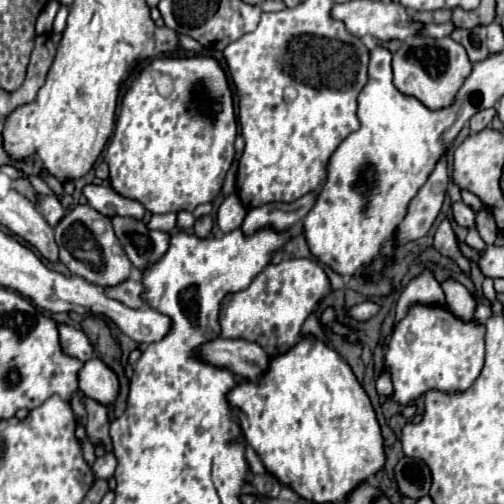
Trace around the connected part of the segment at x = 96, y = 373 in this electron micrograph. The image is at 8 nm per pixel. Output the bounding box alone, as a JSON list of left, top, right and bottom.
[78,359,120,405]

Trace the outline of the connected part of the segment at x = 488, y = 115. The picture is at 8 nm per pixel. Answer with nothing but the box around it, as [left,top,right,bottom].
[470,109,496,133]

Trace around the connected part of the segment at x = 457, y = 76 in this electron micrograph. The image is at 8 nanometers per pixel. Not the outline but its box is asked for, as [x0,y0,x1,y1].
[392,37,472,109]

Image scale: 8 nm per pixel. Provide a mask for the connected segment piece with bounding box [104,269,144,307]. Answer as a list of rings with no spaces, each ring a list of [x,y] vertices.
[[[130,273],[128,279],[124,279],[122,283],[118,283],[116,287],[104,287],[104,293],[110,299],[116,299],[128,307],[142,307],[144,299],[140,297],[142,293],[142,285],[140,285],[140,273]]]

